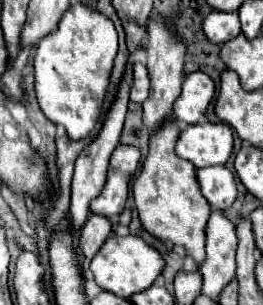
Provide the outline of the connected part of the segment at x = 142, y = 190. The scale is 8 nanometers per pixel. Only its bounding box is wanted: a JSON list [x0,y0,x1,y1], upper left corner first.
[133,121,211,267]

